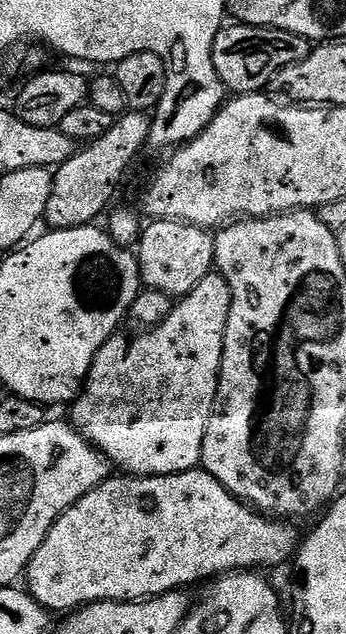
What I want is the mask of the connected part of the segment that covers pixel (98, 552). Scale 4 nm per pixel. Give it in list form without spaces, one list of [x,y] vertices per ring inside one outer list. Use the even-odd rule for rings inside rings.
[[[196,468],[186,470],[180,474],[169,476],[153,476],[152,478],[137,478],[134,476],[111,476],[107,481],[102,482],[96,490],[91,490],[75,506],[69,507],[66,512],[56,520],[49,536],[45,536],[45,544],[33,556],[33,560],[27,566],[25,575],[25,586],[32,598],[42,604],[49,612],[63,610],[71,612],[89,602],[141,602],[144,598],[156,598],[162,594],[168,594],[174,590],[191,588],[194,582],[202,578],[214,580],[224,574],[236,572],[255,572],[259,566],[283,566],[287,561],[294,559],[297,554],[297,547],[301,542],[301,534],[294,530],[292,523],[287,520],[272,518],[234,498],[224,486],[214,478],[209,471]]]

